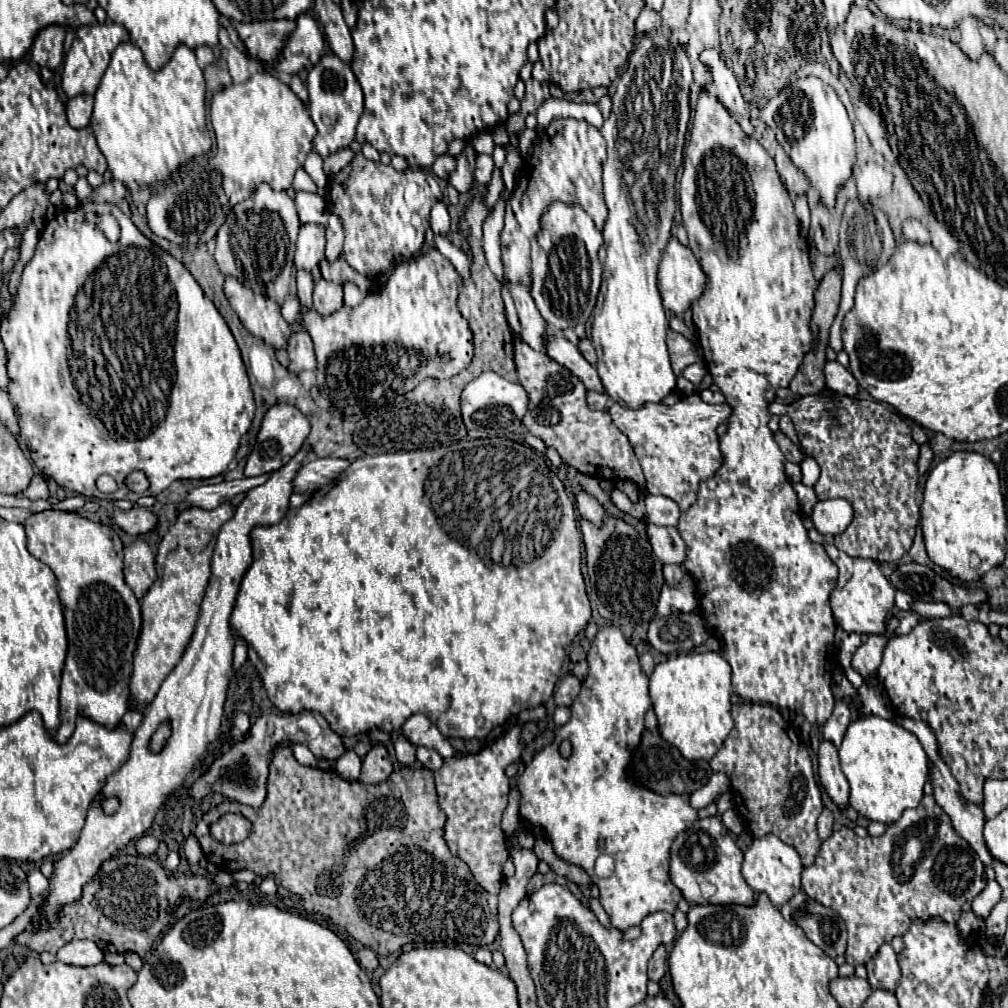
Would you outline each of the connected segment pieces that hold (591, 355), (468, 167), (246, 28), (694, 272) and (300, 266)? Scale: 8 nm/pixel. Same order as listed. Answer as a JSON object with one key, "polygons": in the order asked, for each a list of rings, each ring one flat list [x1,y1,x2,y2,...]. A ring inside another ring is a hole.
{"polygons":[[[583,338,583,340,579,340,579,352,585,356,585,360,587,360,591,366,595,366,595,364,597,364,595,348,593,348,593,344,591,344,591,340,589,340,589,338]],[[463,152,461,156,457,156,457,168,455,168,455,172,451,174,449,184,451,184,457,192,465,194,465,192,469,192,469,190,473,188,473,172,475,172,475,166,467,160,467,156,465,156,465,152]],[[269,20,269,22,251,22,251,24,237,24,237,32,245,46,249,48,251,56,273,62,277,60,285,38,289,32,295,30,293,20]],[[671,238,659,264,659,292,663,296,663,306,681,316,691,302,703,294,705,286,707,276,691,248,683,246,677,238]],[[301,224,295,266,297,270,311,270,325,258,325,226,321,224]]]}

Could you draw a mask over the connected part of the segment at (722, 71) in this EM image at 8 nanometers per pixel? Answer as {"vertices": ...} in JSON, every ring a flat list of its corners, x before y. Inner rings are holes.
{"vertices":[[707,48,699,54,699,62,705,64,711,72,711,88,717,94,717,98,723,102,723,106,733,114,747,114,745,100,739,90,739,82,733,74,733,70,725,64,721,58,719,48]]}

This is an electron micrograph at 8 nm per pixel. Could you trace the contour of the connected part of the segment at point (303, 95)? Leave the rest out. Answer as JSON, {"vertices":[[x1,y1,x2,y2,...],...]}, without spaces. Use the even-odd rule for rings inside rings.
{"vertices":[[295,74,295,76,291,76,291,82,289,82,289,86,291,86,291,90,307,104,307,100,309,100,309,96,307,96,307,88,305,88,305,84,303,84,303,80]]}

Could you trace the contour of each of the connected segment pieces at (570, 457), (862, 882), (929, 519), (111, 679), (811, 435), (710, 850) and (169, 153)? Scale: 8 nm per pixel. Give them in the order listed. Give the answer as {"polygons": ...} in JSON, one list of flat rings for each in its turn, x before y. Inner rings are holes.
{"polygons":[[[513,340,513,344,519,382,529,396,527,412,523,416,525,428,533,436,541,438,547,446,553,446,559,456,575,470,599,480,633,480,641,488,641,492,647,494,639,460,627,436,619,432,615,424,611,424,607,410,593,412,587,408,587,392,581,380,571,370,551,360,545,352,535,352,533,348,529,348,527,342]],[[925,796,917,808,905,810,881,836,859,838,845,826,833,832,823,840,815,862,803,870,803,890,815,902,841,914,849,930,845,956,849,964,857,966,867,964,881,944,903,936,915,920,939,916,957,922,963,902,971,902,985,888,983,872,985,866,975,850,955,834,951,820,943,816,933,796],[909,838,917,838,923,852,907,876,901,860]],[[953,452,949,458,939,462,929,472,925,484,921,504,921,526,929,560,939,568,947,570,951,576,971,583,979,580,991,568,1001,566,1007,552,1007,514,995,464,977,452]],[[45,510,45,512,31,514,25,520,25,532,27,532,29,552,37,560,45,562,57,576,59,600,65,616,69,648,67,648,67,658,63,666,63,682,61,682,61,696,59,696,61,726,55,732,55,740,63,744,73,734,75,718,79,714,109,728,121,722,131,696,129,682,125,680,121,666,129,666,129,678,131,678,133,654,141,634,141,610,139,610,139,600,135,598,135,594,131,592,131,588,125,584,125,578,123,578,123,544,117,530,91,522,89,518,83,518,75,512]],[[821,390,819,394,801,396,791,404,771,404,773,414,787,414,793,420,799,442,805,448,805,454,815,458,821,468,821,476,813,486,819,500,825,498,843,498,853,506,853,520,845,530,845,536,839,536,835,546,853,558,871,558,879,562,899,560,913,544,915,526,919,520,919,506,915,500,917,494,917,458,919,446,911,438,911,426,905,418,895,414,883,402,871,398,851,398,837,394,833,390]],[[717,816,695,820,695,824,691,824,691,828,681,832,671,846,671,880,683,892,683,896,689,904,753,906,755,892,743,880,741,864,743,864,743,852,739,850,735,840,729,836,729,830,723,826,723,822],[701,880,711,882,715,886,715,894,711,894,705,900,703,900,701,888,699,888]],[[131,42,117,46,111,56,109,68,105,70,105,76,95,92,95,108,91,118,97,146,103,152,115,180,125,184,129,190,163,184,181,164,189,162,195,156,211,152,211,136,205,122,205,78,191,48,179,46,169,64,159,72,153,72,151,68,144,66,140,49]]]}

